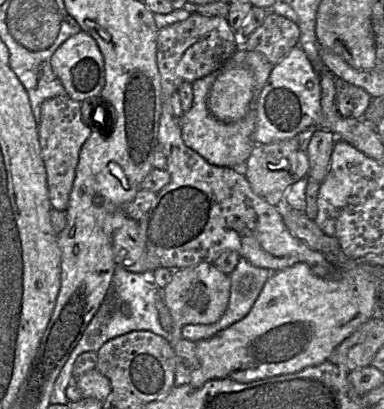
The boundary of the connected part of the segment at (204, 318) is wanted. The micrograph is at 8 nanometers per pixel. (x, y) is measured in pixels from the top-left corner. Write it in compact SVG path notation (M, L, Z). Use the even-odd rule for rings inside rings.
M202 262L173 271L167 285L162 289L166 306L173 319L169 344L173 347L181 338L181 328L187 324L212 324L227 309L230 297L230 276L221 272L213 263Z

